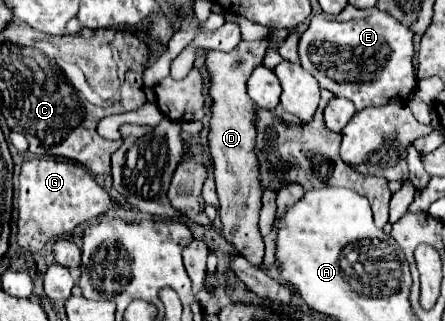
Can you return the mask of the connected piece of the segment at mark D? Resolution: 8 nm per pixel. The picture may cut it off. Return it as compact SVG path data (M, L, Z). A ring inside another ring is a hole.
M239 42L239 46L231 52L209 52L207 54L207 70L211 74L211 132L209 146L211 158L215 164L215 182L217 196L221 202L219 216L223 222L223 236L255 266L263 260L263 238L259 234L259 210L261 210L261 188L257 180L257 160L255 160L255 126L253 126L253 110L255 102L247 94L247 80L255 66L263 62L267 52L267 42Z

